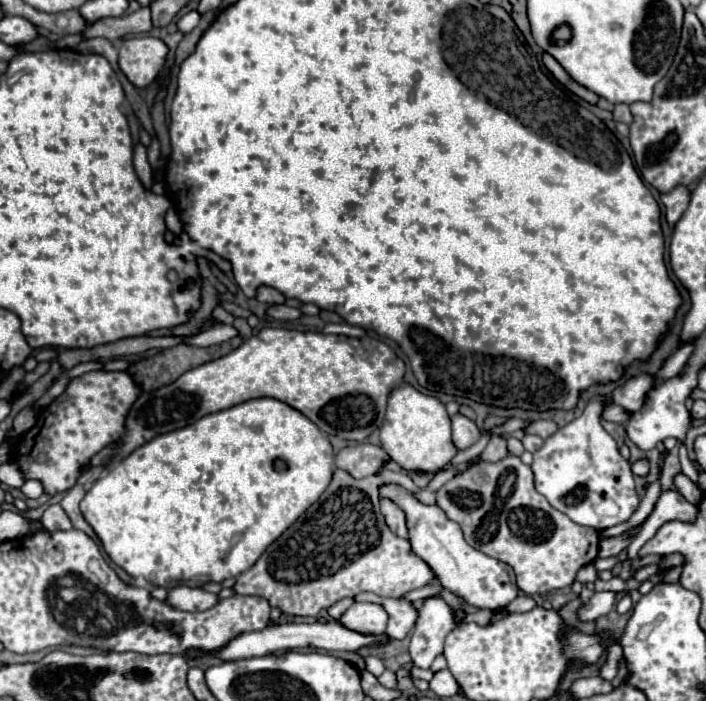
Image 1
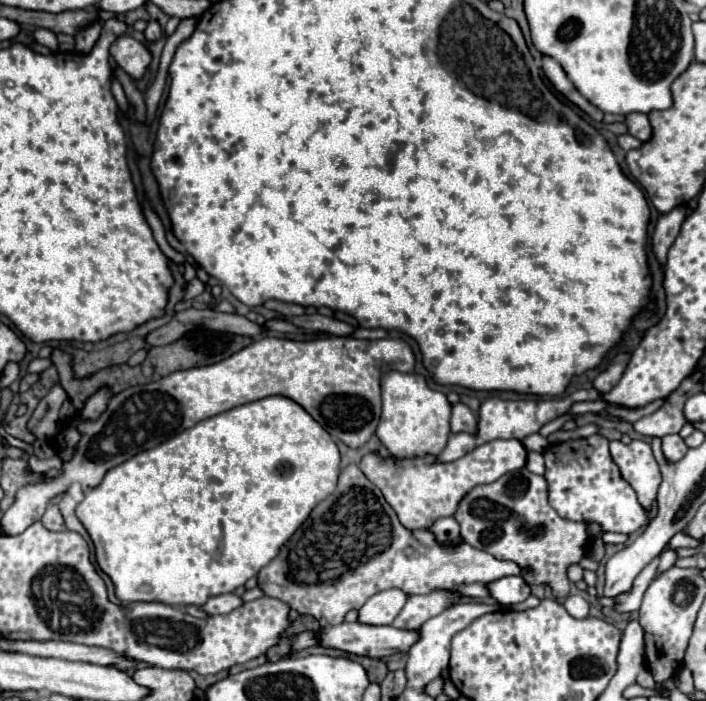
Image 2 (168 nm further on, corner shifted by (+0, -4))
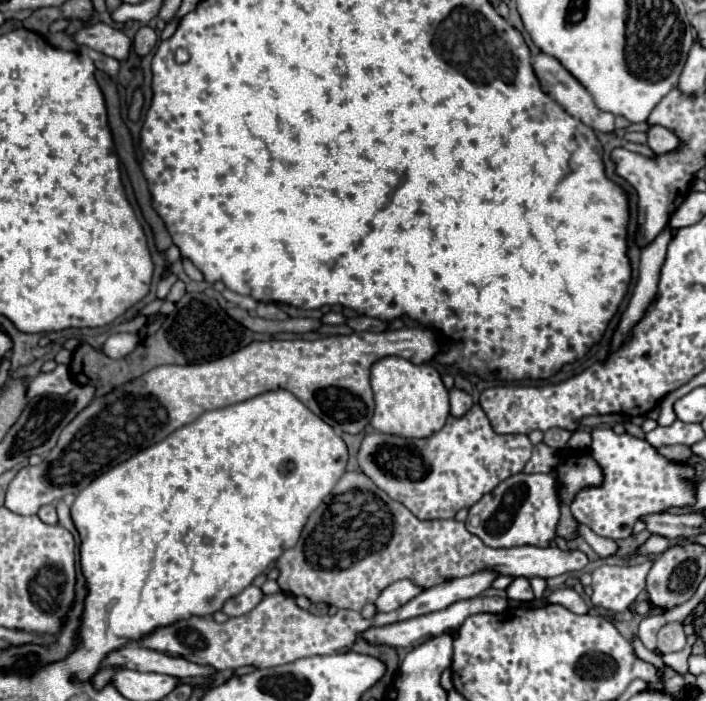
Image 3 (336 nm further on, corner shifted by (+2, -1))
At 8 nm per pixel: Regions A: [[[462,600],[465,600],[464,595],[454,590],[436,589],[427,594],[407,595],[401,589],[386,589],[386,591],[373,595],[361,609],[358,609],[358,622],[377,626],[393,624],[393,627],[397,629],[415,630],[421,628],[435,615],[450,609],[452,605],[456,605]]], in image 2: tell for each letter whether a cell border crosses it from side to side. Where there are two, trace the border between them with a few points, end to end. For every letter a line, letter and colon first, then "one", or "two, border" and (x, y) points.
A: two, border (408, 595), (400, 609), (393, 623)

